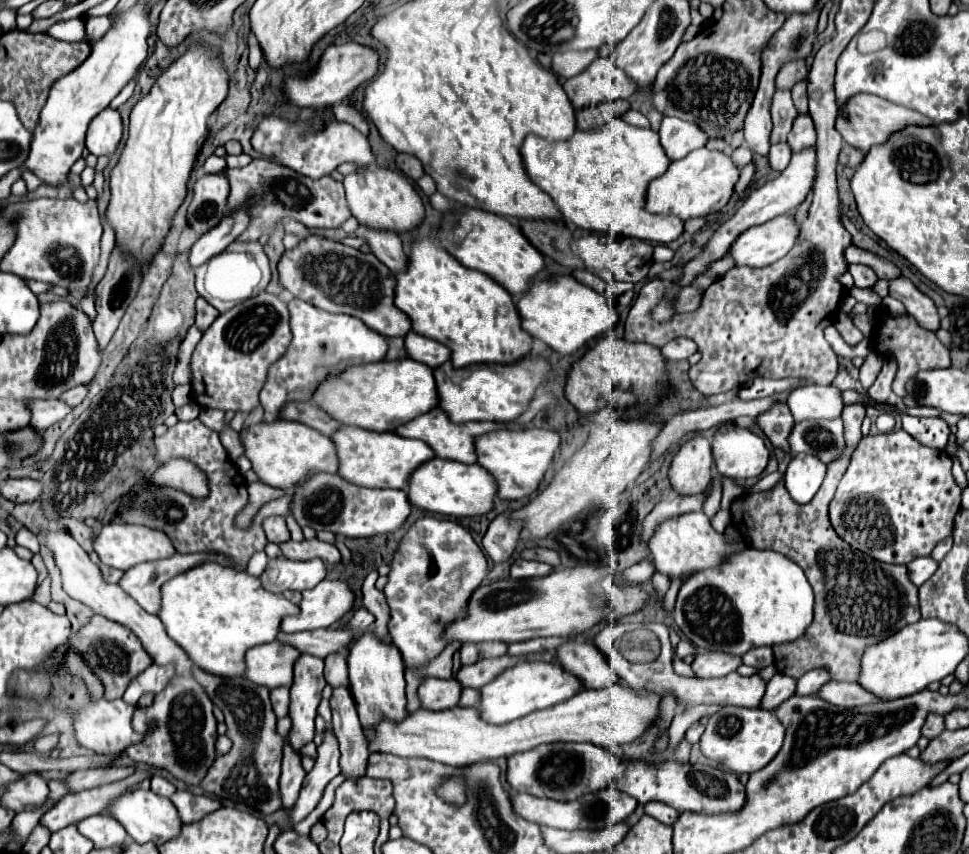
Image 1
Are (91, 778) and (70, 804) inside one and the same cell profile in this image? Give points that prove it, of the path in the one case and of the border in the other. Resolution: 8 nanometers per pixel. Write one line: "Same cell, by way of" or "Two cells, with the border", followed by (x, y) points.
Two cells, with the border (68, 794), (80, 793), (81, 791), (101, 787), (101, 785), (122, 781), (136, 771)

